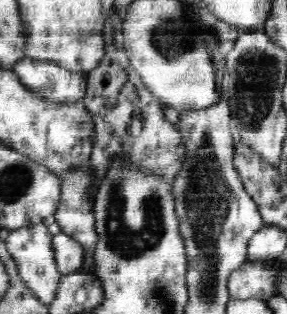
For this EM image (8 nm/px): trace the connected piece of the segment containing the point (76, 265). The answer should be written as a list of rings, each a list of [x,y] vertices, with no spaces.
[[[66,233],[53,237],[54,259],[61,275],[79,272],[85,265],[85,249]]]

